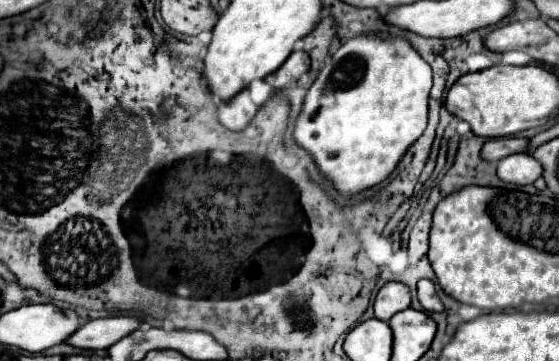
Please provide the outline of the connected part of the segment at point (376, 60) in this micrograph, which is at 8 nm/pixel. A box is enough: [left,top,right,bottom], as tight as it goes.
[293,35,431,195]

